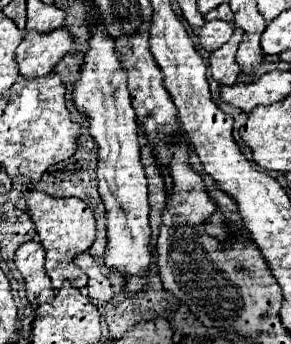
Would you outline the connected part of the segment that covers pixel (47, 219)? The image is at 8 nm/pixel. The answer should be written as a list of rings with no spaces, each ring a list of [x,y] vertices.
[[[26,189],[24,197],[28,203],[28,213],[32,215],[36,231],[40,235],[40,243],[46,249],[46,273],[52,279],[52,287],[60,289],[64,281],[70,281],[72,287],[82,289],[88,283],[88,275],[78,265],[74,265],[74,257],[90,249],[90,245],[96,239],[96,223],[90,207],[82,199],[76,197],[58,199],[40,193],[36,189]]]

